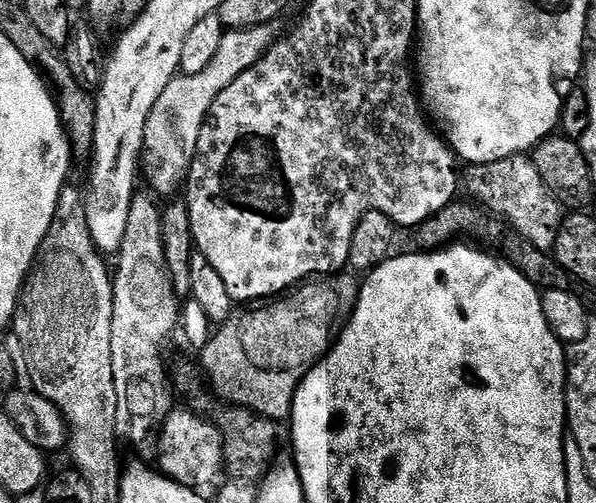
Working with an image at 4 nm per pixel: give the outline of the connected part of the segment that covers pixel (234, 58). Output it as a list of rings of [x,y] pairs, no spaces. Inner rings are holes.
[[[263,24],[257,28],[225,31],[221,35],[220,46],[210,62],[210,66],[206,66],[206,70],[187,78],[177,74],[166,86],[166,90],[162,91],[162,96],[154,103],[154,108],[150,110],[149,120],[145,126],[143,151],[146,153],[146,162],[148,158],[148,164],[152,167],[153,176],[150,188],[153,193],[159,194],[161,197],[164,195],[168,196],[167,198],[172,198],[179,193],[176,192],[179,188],[181,191],[185,187],[188,171],[192,169],[192,159],[196,156],[196,147],[198,146],[198,138],[202,134],[202,126],[208,120],[208,112],[216,105],[216,99],[222,94],[222,90],[226,90],[226,86],[233,84],[243,72],[254,67],[264,57],[265,52],[277,42],[278,36],[272,33],[272,30],[274,30],[272,24]]]

